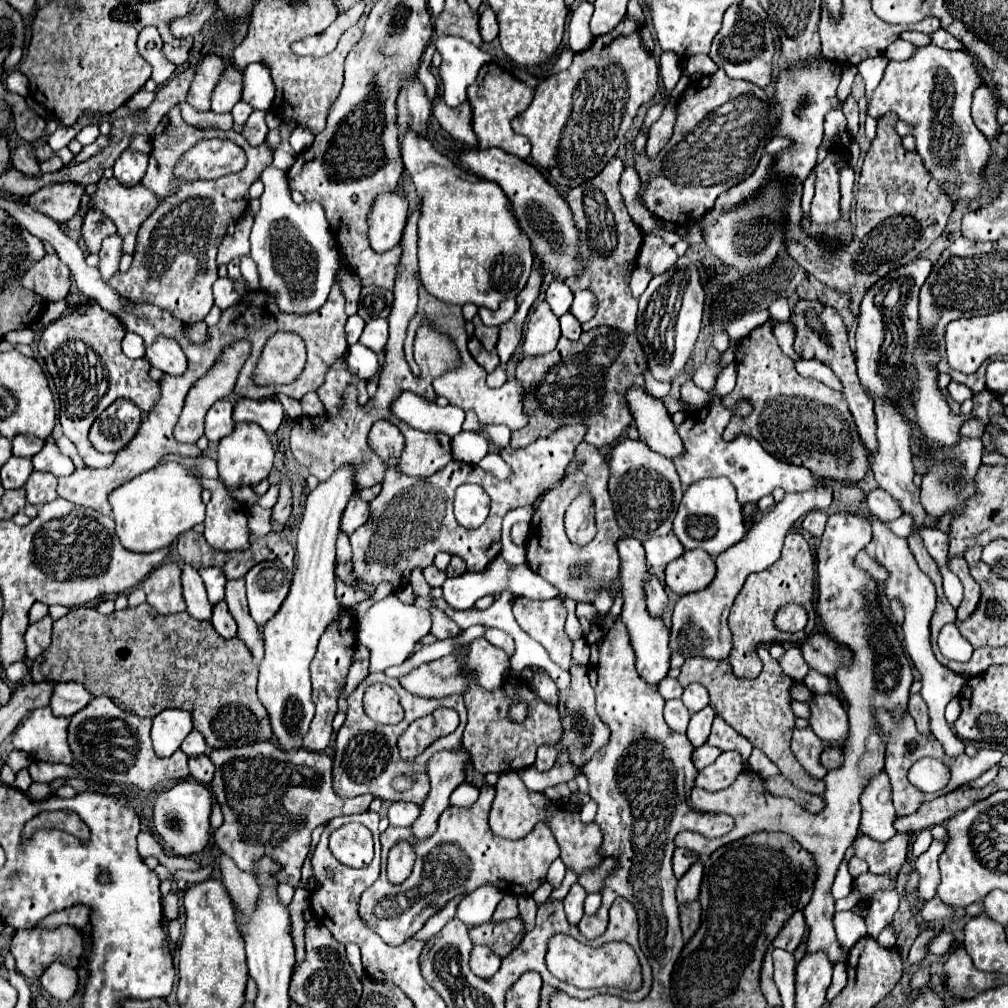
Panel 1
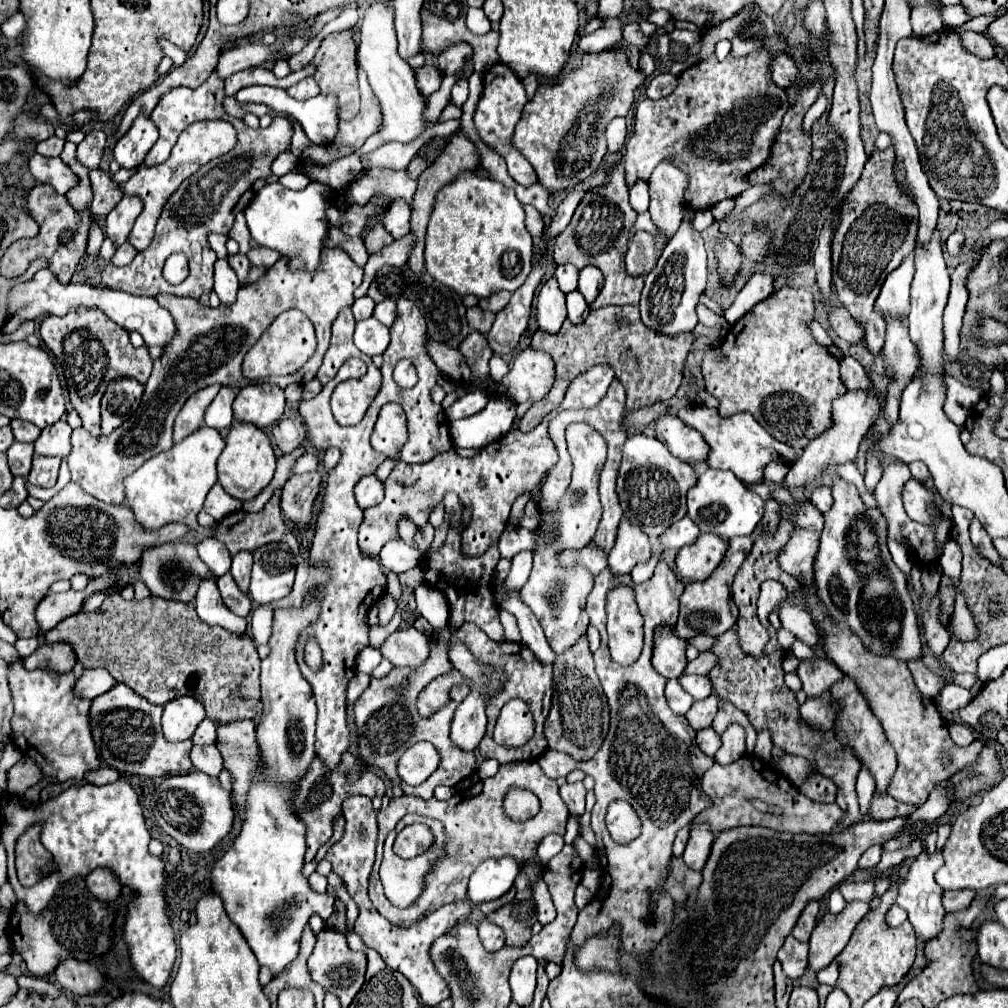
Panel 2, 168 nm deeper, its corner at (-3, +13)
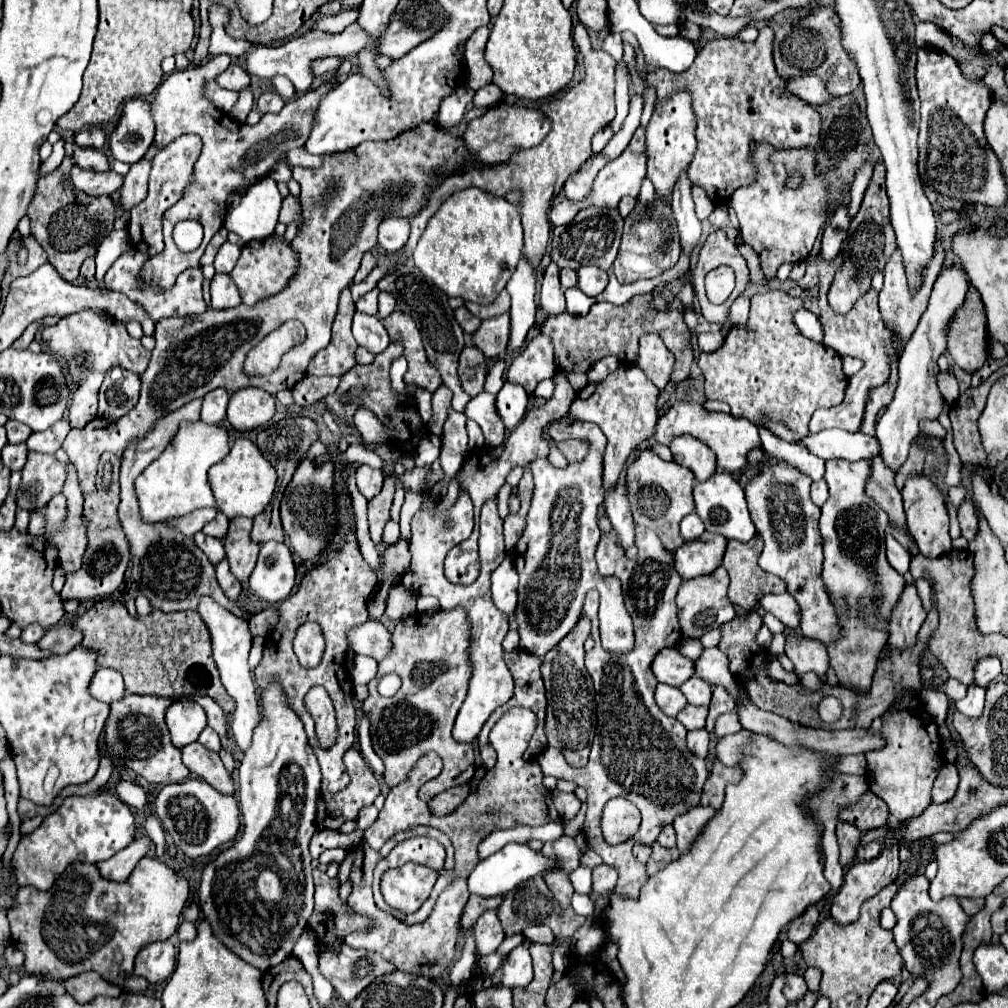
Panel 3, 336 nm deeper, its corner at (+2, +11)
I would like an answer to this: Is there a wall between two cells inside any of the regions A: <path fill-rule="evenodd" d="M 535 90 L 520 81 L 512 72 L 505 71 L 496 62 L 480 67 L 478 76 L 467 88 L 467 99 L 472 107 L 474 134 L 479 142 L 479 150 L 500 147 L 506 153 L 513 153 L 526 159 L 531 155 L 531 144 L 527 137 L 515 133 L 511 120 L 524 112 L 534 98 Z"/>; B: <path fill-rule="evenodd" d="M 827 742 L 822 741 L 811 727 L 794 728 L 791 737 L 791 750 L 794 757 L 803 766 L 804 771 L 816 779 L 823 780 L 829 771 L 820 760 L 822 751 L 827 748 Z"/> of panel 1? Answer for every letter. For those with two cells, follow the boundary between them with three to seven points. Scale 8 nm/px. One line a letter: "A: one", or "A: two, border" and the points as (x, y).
A: one
B: one

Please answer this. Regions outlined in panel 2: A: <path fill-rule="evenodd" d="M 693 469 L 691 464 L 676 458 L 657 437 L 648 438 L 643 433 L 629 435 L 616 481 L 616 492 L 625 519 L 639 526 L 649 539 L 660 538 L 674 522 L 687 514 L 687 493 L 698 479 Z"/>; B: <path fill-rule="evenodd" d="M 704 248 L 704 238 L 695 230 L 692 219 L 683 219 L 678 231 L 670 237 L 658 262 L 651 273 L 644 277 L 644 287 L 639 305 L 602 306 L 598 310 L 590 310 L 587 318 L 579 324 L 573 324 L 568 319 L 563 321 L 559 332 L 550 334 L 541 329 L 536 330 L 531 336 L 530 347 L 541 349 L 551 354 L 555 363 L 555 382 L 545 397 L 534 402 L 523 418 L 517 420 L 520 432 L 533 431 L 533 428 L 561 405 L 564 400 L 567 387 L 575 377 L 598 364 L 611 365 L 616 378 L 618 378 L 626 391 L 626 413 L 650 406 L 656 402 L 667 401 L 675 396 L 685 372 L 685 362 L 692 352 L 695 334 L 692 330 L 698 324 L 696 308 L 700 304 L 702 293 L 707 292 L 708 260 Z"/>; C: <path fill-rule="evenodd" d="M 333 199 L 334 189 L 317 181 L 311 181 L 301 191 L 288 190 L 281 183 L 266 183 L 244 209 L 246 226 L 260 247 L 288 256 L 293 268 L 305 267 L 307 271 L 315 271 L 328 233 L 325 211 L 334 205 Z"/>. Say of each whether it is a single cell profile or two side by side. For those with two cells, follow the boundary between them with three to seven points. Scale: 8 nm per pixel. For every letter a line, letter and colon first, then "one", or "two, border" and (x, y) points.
A: one
B: two, border (639, 305), (640, 319), (652, 330), (667, 335), (676, 335), (681, 331), (691, 331)
C: one

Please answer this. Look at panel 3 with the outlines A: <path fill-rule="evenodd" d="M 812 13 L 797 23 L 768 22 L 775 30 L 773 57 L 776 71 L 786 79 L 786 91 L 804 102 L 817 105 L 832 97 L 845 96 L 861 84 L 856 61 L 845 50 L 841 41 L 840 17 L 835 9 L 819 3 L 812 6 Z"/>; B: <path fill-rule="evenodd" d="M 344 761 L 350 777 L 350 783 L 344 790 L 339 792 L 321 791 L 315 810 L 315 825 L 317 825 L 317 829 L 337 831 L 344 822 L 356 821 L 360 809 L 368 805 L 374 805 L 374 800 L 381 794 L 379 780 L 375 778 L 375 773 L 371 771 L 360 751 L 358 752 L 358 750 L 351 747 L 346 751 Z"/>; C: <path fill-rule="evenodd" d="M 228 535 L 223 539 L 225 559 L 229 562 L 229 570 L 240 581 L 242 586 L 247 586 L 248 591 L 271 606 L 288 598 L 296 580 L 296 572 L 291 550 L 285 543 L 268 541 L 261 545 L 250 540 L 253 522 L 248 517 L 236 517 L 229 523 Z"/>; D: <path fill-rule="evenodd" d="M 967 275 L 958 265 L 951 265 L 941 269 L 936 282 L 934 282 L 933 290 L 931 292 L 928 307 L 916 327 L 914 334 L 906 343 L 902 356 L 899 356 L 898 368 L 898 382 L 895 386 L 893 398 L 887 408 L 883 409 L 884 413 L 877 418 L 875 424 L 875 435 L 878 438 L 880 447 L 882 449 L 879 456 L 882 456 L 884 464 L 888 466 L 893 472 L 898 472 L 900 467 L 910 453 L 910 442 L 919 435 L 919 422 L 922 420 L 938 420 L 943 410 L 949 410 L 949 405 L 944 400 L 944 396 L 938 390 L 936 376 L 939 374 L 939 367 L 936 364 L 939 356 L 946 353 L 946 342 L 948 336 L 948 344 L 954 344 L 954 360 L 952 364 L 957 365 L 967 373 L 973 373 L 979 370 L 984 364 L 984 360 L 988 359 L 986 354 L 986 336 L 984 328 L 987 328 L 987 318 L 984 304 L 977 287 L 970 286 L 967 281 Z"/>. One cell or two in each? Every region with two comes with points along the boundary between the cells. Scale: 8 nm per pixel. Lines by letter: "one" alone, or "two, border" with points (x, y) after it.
A: two, border (786, 79), (798, 74), (816, 75), (833, 96)
B: one
C: two, border (260, 545), (256, 561), (248, 576), (246, 585)
D: two, border (969, 287), (965, 293), (964, 301), (957, 308), (949, 323), (948, 335)

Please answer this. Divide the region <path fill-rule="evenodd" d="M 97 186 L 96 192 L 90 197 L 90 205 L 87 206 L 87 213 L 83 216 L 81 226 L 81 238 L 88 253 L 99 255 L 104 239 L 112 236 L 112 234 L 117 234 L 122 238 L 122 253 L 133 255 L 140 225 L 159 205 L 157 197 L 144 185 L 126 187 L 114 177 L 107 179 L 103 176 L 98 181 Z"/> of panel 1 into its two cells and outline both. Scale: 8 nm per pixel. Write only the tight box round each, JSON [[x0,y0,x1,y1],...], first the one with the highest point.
[[87,176,159,255],[81,210,117,255]]

